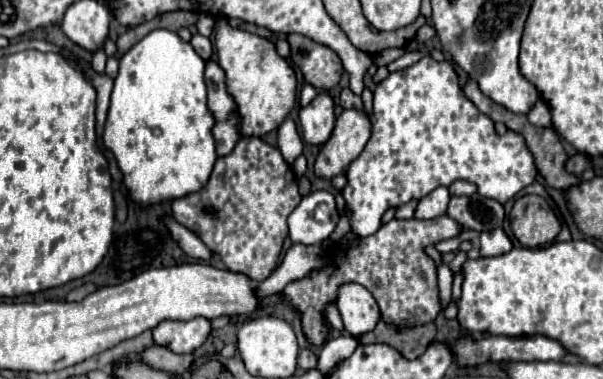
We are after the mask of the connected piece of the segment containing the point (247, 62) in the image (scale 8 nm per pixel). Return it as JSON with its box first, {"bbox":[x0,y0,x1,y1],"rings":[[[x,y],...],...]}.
{"bbox":[215,20,297,138],"rings":[[[221,20],[217,24],[215,44],[219,54],[219,66],[227,74],[227,92],[233,96],[237,104],[237,114],[241,118],[239,134],[263,138],[265,134],[277,130],[295,104],[297,80],[293,68],[285,62],[285,58],[277,54],[275,44],[271,40],[265,40],[239,28],[231,28],[227,20]]]}

